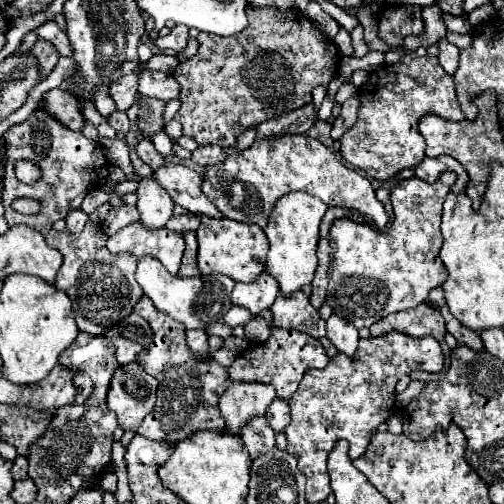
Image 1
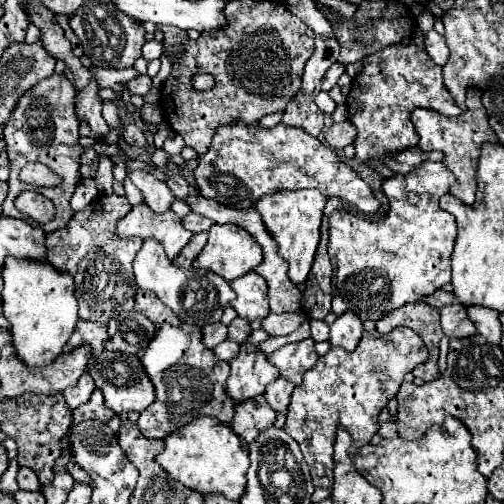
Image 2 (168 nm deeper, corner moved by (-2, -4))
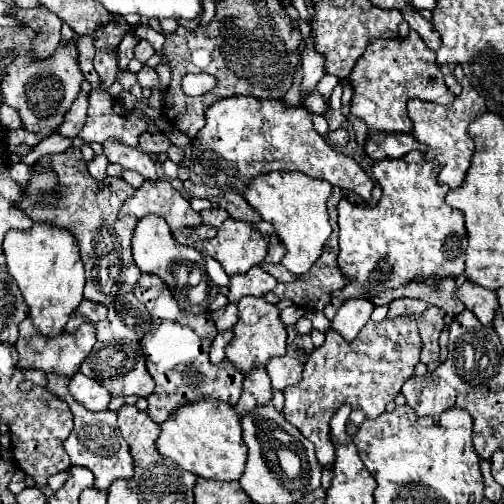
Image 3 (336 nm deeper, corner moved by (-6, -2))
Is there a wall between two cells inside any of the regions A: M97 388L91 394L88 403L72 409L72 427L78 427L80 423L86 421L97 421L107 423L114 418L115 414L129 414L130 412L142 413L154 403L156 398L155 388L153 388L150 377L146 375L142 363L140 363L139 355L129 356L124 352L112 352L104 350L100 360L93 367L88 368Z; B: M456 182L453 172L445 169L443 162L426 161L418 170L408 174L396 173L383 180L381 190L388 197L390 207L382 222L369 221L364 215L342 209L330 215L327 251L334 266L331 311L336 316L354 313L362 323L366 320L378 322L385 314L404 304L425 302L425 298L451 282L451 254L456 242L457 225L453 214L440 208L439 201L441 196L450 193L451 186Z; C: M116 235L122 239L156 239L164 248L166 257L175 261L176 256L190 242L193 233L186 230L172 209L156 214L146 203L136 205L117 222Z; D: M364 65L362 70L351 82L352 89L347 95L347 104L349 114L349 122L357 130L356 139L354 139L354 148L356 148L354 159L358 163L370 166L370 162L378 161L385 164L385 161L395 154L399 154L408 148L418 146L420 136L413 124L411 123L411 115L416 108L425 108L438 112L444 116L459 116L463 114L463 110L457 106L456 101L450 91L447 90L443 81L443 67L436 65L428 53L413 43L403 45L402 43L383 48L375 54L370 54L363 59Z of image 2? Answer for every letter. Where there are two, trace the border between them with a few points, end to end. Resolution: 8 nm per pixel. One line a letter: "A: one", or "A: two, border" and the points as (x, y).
A: two, border (97, 386), (101, 391), (104, 403), (115, 413)
B: one
C: one
D: one

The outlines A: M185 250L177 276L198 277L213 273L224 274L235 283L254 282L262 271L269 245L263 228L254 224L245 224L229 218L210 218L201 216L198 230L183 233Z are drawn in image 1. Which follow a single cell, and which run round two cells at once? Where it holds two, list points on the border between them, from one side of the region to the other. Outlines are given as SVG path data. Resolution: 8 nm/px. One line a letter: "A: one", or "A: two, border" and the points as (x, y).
A: two, border (195, 230), (197, 242), (196, 265), (201, 274)

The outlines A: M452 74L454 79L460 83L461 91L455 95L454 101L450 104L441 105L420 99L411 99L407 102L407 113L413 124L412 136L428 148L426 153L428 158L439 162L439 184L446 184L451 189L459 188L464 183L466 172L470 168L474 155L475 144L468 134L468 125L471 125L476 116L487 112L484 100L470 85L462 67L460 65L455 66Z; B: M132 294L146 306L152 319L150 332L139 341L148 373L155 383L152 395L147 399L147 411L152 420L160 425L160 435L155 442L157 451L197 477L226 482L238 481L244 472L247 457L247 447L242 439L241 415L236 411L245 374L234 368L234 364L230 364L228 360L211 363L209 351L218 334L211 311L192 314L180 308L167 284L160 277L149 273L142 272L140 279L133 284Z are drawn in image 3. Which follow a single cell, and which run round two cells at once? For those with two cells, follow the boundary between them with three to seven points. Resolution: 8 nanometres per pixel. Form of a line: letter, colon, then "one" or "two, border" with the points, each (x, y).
A: one
B: two, border (235, 407), (221, 399), (201, 398), (184, 403), (178, 407), (161, 425)

